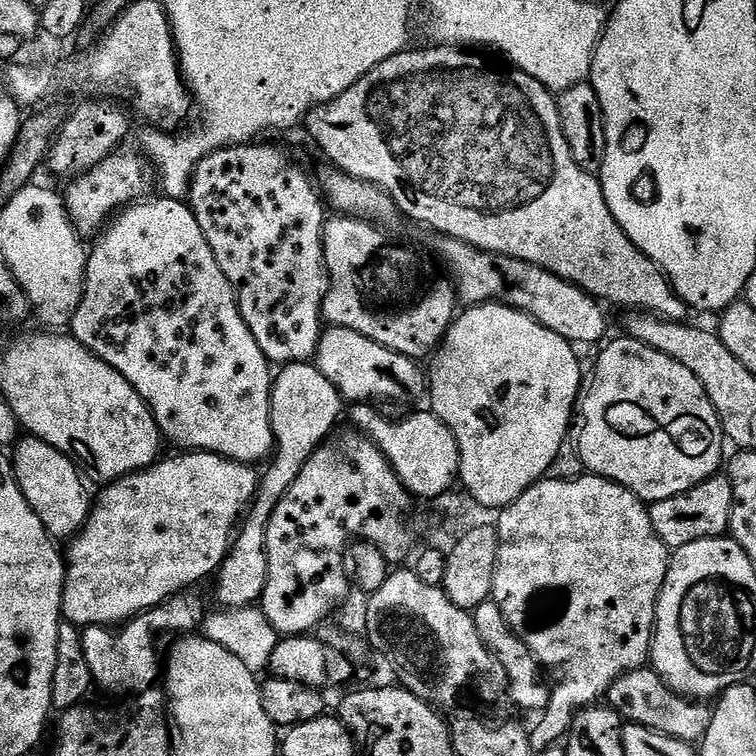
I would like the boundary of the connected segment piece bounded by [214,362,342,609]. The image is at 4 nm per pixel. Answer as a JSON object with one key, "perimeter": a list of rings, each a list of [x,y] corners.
{"perimeter":[[[315,363],[285,364],[275,373],[270,406],[274,455],[267,465],[269,468],[259,477],[256,499],[243,517],[228,549],[228,555],[215,573],[216,600],[220,603],[217,605],[225,609],[247,608],[263,597],[268,577],[268,555],[264,551],[270,514],[274,514],[278,502],[282,502],[286,490],[290,490],[294,478],[298,478],[302,466],[313,452],[331,437],[328,435],[331,434],[336,419],[342,416],[340,404],[342,405],[340,392],[316,369]]]}

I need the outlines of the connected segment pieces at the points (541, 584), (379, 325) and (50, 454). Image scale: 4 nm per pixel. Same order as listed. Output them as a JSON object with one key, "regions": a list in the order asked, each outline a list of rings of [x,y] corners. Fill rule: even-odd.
{"regions":[[[[591,474],[583,475],[577,480],[542,479],[534,486],[530,486],[516,501],[499,513],[500,549],[494,566],[491,599],[495,600],[496,605],[502,610],[502,614],[508,625],[514,630],[514,634],[518,638],[522,638],[522,642],[526,642],[526,646],[534,654],[536,663],[540,665],[541,669],[548,671],[549,668],[552,671],[552,680],[556,683],[554,686],[551,685],[548,703],[542,708],[544,720],[548,724],[540,724],[536,729],[528,732],[528,741],[533,753],[536,754],[542,754],[546,749],[553,747],[557,743],[556,735],[560,735],[560,738],[567,737],[577,712],[581,712],[583,708],[591,708],[597,702],[603,701],[608,695],[608,687],[617,678],[626,675],[627,672],[633,672],[636,668],[645,667],[649,663],[652,634],[656,627],[656,603],[668,573],[670,550],[662,542],[662,538],[658,538],[658,534],[650,522],[650,514],[645,501],[639,500],[629,488],[623,488],[622,485],[615,484],[613,480]]],[[[343,214],[333,217],[324,222],[328,293],[323,319],[337,328],[354,330],[403,356],[431,357],[452,327],[458,308],[451,279],[443,271],[436,272],[435,259],[427,260],[412,244],[399,244],[388,230],[373,221]]],[[[25,435],[23,439],[15,445],[16,453],[10,456],[10,467],[12,475],[16,477],[16,485],[22,490],[34,514],[38,514],[42,526],[53,541],[71,541],[84,527],[94,503],[93,497],[88,497],[88,492],[84,489],[86,481],[72,460],[66,458],[66,454],[54,450],[54,446],[42,442],[37,436]]]]}

